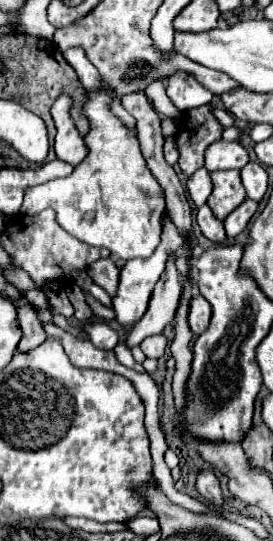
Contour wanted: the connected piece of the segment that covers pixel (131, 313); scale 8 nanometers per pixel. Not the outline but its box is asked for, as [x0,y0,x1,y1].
[113,213,181,325]

